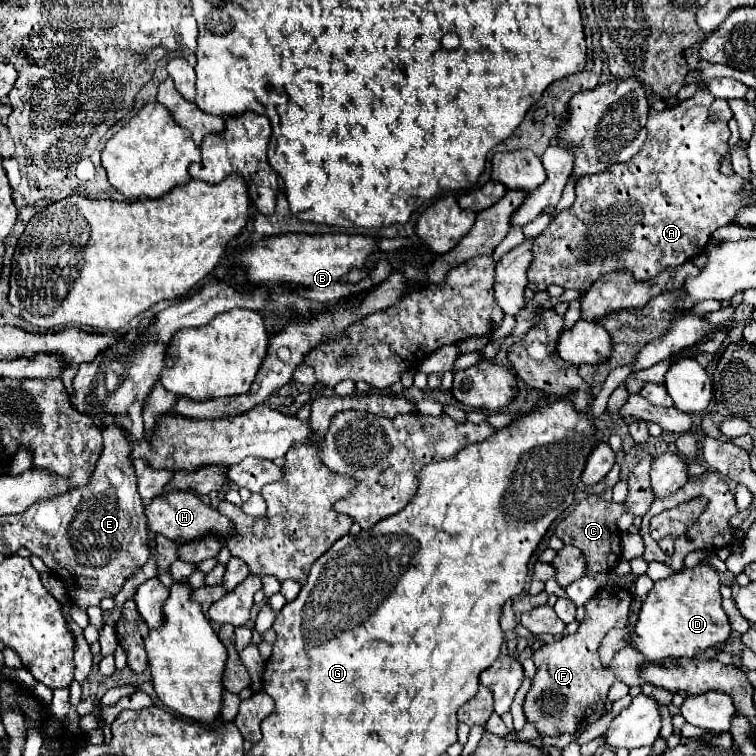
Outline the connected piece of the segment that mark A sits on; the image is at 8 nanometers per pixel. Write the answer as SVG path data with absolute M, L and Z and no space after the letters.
M699 89L693 97L679 101L673 109L655 113L649 109L647 139L641 151L625 161L615 163L601 175L585 175L575 187L575 203L557 213L551 225L533 241L533 261L527 271L531 291L543 291L549 285L587 293L589 287L611 271L629 271L637 281L649 281L667 267L679 267L703 253L713 233L735 219L735 211L743 205L737 189L751 189L741 177L727 177L719 171L719 159L727 151L727 121L711 119L709 107L715 101L711 91Z

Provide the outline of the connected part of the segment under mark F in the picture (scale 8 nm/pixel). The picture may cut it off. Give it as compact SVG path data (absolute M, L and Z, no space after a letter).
M617 587L599 591L585 603L585 619L581 621L577 633L565 635L561 641L545 643L533 653L537 675L525 697L525 717L537 725L539 735L561 735L573 733L591 713L601 711L607 703L607 693L615 679L623 681L627 687L643 685L639 675L639 663L645 657L635 649L617 651L609 665L601 663L599 647L605 635L613 627L627 625L627 613L633 595L629 589Z

